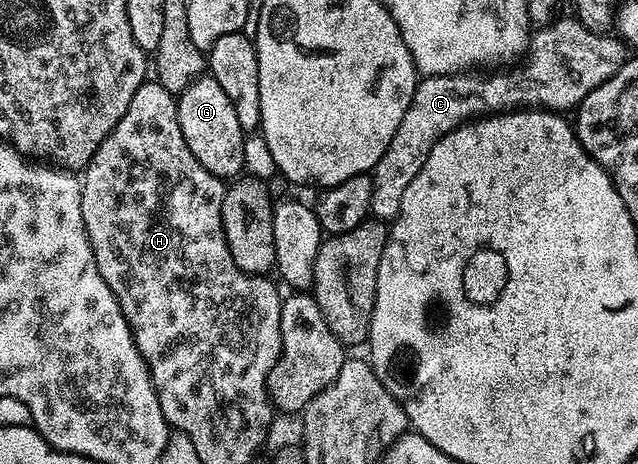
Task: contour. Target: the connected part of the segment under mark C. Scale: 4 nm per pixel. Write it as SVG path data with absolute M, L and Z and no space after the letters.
M458 74L418 79L411 106L407 106L407 114L403 114L403 122L399 122L399 130L395 130L395 138L391 138L391 146L387 146L383 158L379 158L371 173L373 193L369 211L376 219L382 222L397 219L399 206L403 206L403 193L407 191L407 186L411 186L415 174L423 170L423 162L427 162L427 154L431 154L431 146L435 146L439 138L455 130L460 124L467 124L484 116L536 107L537 91L528 75L521 80L512 80L509 76L489 76L484 80L481 76L484 75Z

